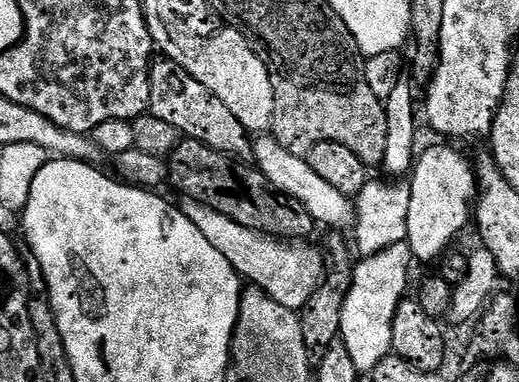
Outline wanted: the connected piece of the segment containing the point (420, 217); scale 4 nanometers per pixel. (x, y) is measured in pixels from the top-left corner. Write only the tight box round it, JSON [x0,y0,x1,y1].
[407,145,479,264]

